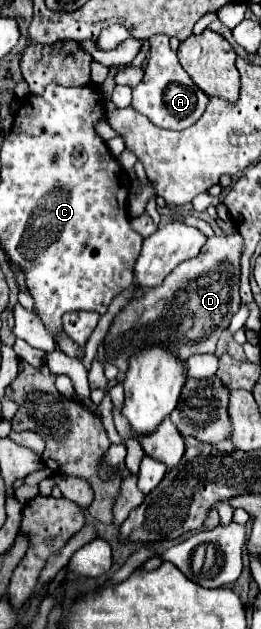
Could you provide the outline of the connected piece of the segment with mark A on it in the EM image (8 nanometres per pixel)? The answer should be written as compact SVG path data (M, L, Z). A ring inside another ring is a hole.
M152 36L150 44L150 58L144 66L146 74L142 82L132 88L132 108L160 128L184 130L204 114L208 96L190 80L190 76L186 76L186 70L180 66L176 52L172 52L168 46L168 36Z

